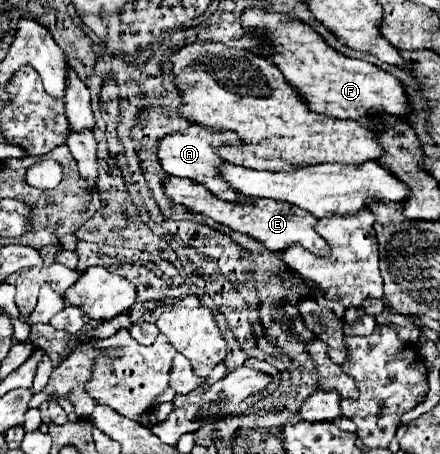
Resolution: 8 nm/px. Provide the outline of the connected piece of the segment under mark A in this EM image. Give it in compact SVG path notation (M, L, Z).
M191 125L183 131L175 131L175 133L169 133L165 135L163 139L159 139L157 143L157 157L159 157L159 163L161 163L161 169L169 175L177 175L177 177L187 177L191 179L193 183L201 183L205 185L213 195L217 195L217 199L225 199L225 201L231 201L231 199L243 199L241 193L233 191L223 179L221 175L217 173L217 165L221 165L221 157L217 155L215 149L223 147L223 145L237 145L239 143L239 137L233 133L233 131L223 131L223 133L211 133L207 131L205 127L201 125Z

